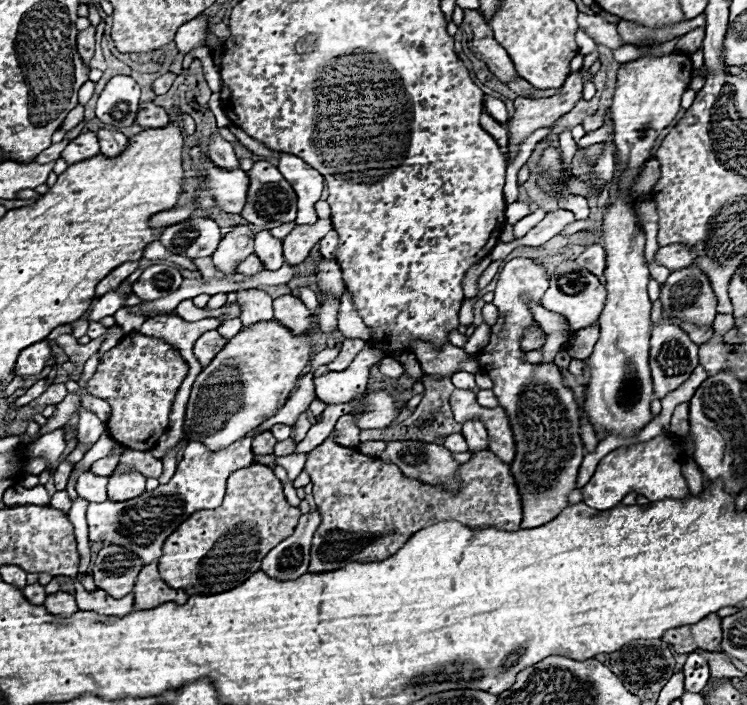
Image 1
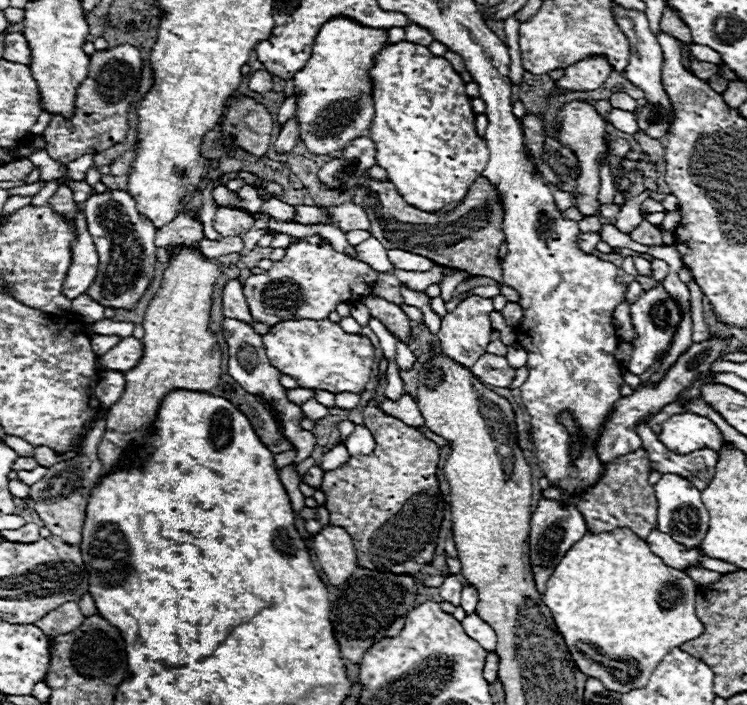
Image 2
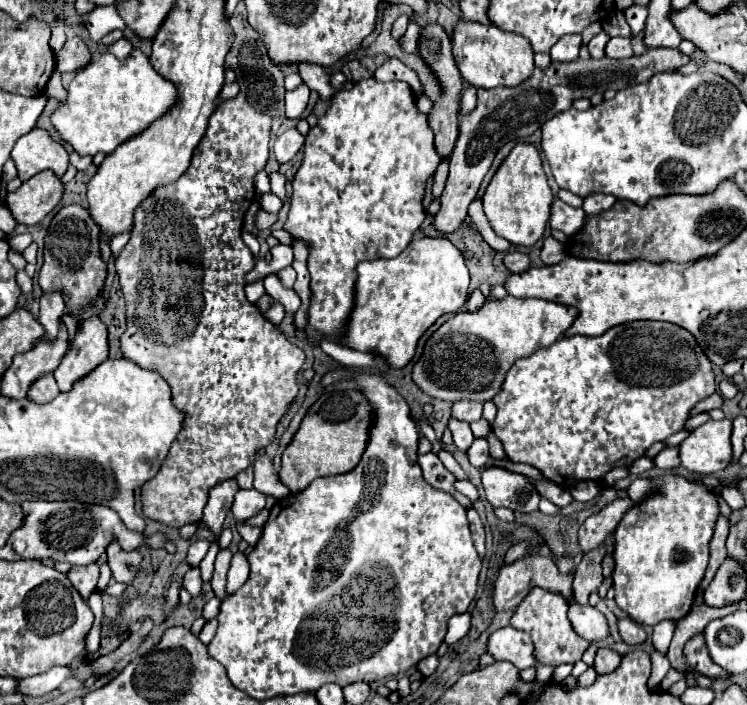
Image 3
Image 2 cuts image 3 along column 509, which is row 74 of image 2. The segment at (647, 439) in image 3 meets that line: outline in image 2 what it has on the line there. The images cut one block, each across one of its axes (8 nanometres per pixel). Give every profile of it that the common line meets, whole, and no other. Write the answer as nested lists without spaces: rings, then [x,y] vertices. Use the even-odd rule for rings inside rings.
[[[400,42],[388,44],[382,54],[376,56],[370,76],[374,80],[372,96],[376,104],[368,132],[376,142],[376,164],[388,172],[388,180],[396,186],[400,196],[424,212],[442,210],[448,204],[460,202],[488,162],[488,148],[476,134],[476,114],[464,92],[466,84],[460,74],[456,74],[452,64],[442,56],[432,56],[426,46]]]

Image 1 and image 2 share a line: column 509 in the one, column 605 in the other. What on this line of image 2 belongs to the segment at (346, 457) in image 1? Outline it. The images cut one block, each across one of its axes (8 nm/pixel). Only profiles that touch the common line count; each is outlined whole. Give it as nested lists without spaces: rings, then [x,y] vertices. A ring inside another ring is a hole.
[[[638,448],[636,452],[618,458],[620,460],[614,460],[604,466],[604,476],[600,476],[600,480],[592,488],[578,494],[574,498],[574,504],[582,512],[586,526],[592,534],[614,528],[630,528],[642,540],[646,540],[648,532],[656,528],[656,508],[658,508],[654,490],[648,484],[648,476],[652,472],[648,452],[644,448]]]

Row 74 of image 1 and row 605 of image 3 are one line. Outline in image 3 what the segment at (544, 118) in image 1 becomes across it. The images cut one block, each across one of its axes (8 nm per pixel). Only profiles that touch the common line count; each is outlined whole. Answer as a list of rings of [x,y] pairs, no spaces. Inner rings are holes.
[[[570,602],[568,620],[572,622],[572,628],[580,636],[584,636],[588,642],[592,642],[592,640],[598,642],[608,636],[606,617],[589,604],[580,605],[577,602]]]

